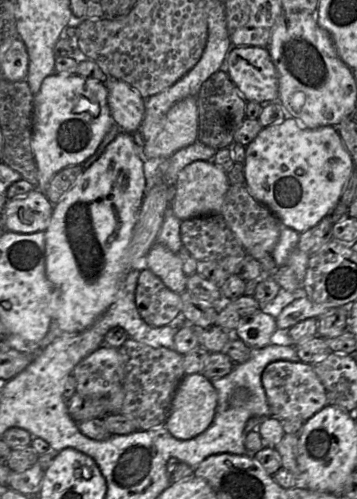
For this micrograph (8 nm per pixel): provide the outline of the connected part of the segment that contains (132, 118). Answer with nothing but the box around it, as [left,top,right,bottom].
[103,78,145,131]

